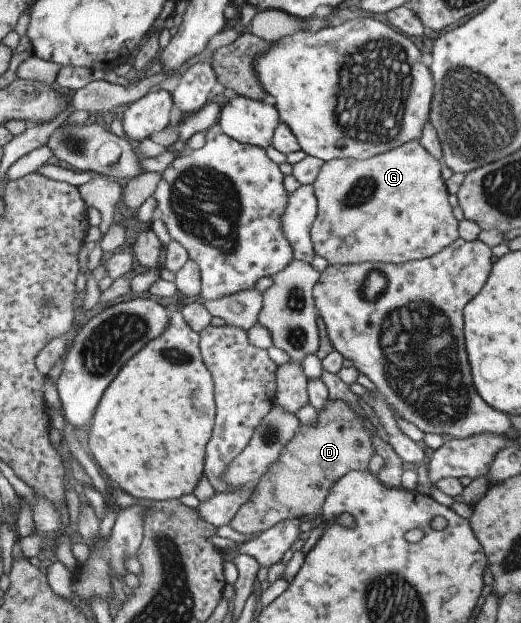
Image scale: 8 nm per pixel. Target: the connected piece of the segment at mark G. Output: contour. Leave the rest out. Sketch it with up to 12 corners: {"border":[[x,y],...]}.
{"border":[[419,141],[325,162],[316,255],[429,258],[460,238]]}

